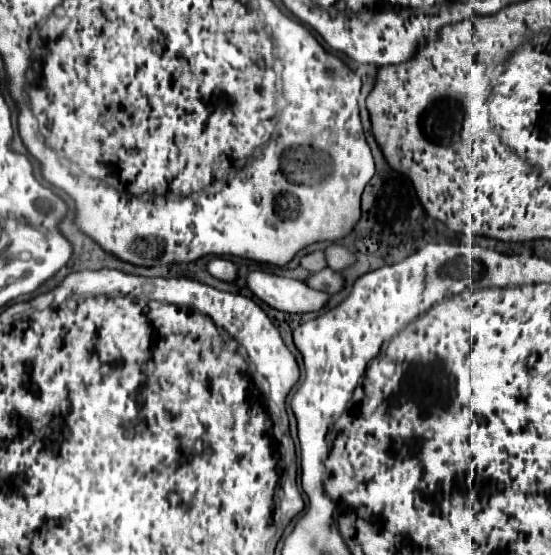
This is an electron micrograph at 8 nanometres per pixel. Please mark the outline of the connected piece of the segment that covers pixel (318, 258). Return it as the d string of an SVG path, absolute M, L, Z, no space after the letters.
M315 250L315 252L309 252L309 254L305 254L303 258L301 258L301 262L299 262L305 270L309 270L309 272L317 272L317 270L321 270L321 268L325 268L327 266L327 262L325 262L325 256L323 256L323 252L321 250Z

